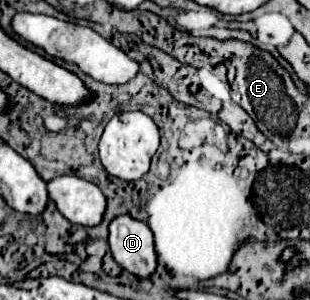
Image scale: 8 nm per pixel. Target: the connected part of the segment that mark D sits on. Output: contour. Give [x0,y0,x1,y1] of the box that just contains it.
[109,216,157,278]

